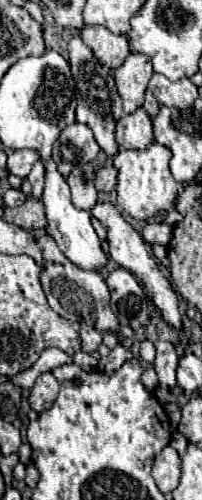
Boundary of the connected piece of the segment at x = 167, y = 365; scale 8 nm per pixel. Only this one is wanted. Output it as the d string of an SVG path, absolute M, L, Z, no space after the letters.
M156 309L153 310L150 323L144 330L144 336L151 341L157 349L157 357L155 357L155 371L157 371L157 377L159 377L159 385L161 387L167 387L167 389L173 389L175 387L175 369L177 369L177 353L175 353L175 347L171 341L163 341L159 339L157 335L156 325L160 319L160 315Z

